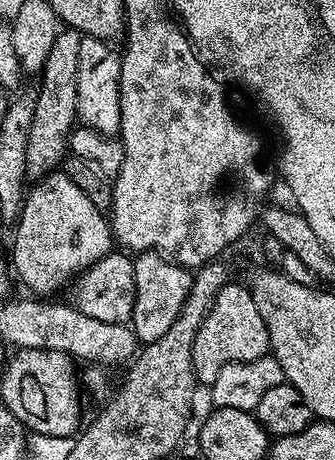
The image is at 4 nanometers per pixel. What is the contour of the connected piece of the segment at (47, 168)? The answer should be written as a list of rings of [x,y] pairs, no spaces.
[[[63,27],[56,42],[52,42],[52,54],[44,62],[40,73],[42,85],[36,88],[36,110],[32,118],[32,134],[28,134],[26,170],[31,177],[41,178],[57,169],[68,155],[70,133],[78,120],[78,95],[76,94],[76,69],[80,67],[80,42],[82,33],[75,28]]]

